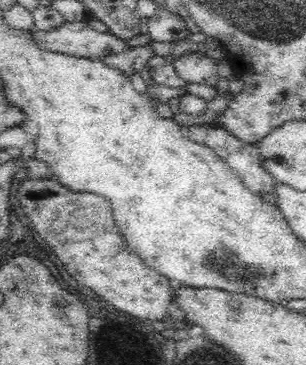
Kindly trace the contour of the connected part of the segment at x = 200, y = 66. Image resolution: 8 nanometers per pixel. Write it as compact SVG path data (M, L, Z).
M183 54L174 61L178 75L188 83L201 83L216 87L220 77L216 69L217 63L199 54Z

